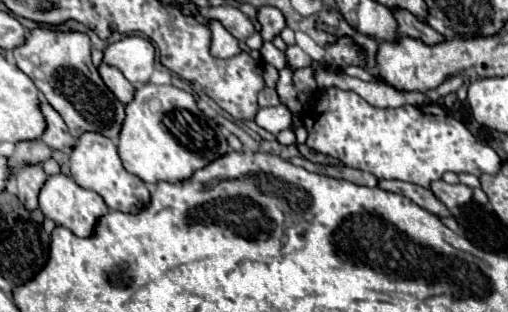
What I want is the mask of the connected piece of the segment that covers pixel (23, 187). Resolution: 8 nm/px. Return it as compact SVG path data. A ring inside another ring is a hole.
M22 166L16 172L16 186L18 186L18 198L28 210L38 208L38 192L46 182L46 172L42 166Z

